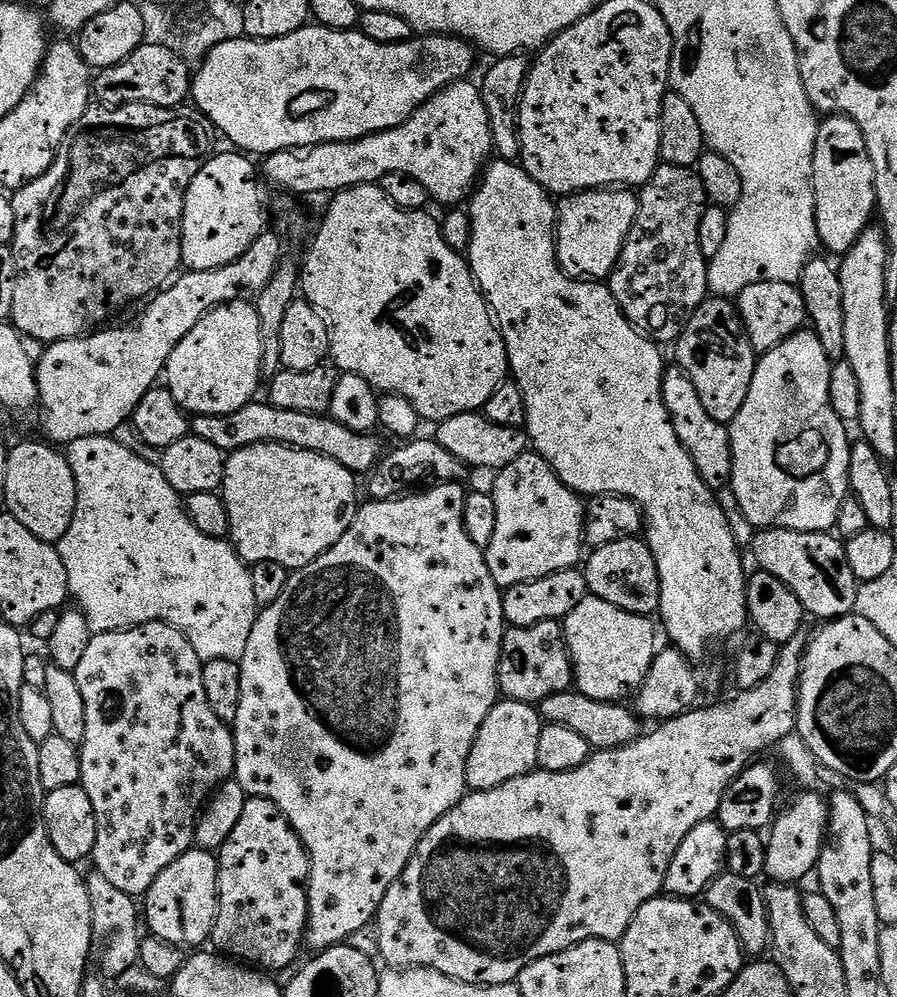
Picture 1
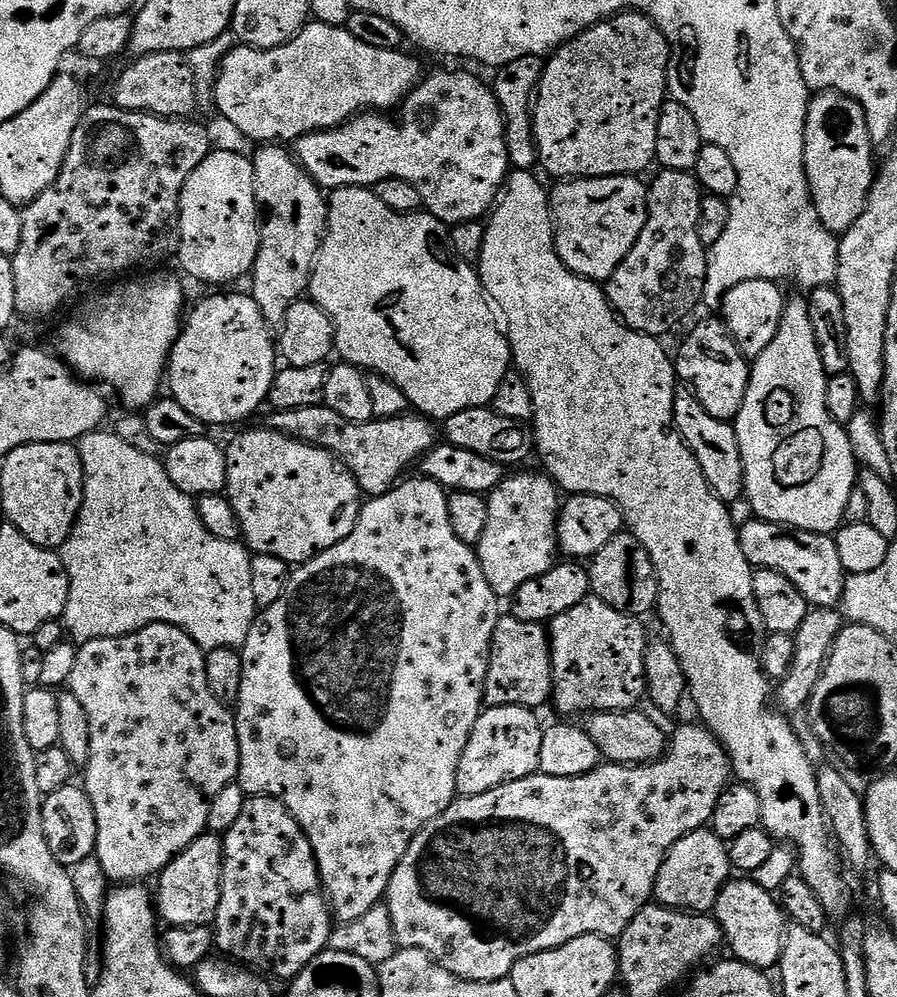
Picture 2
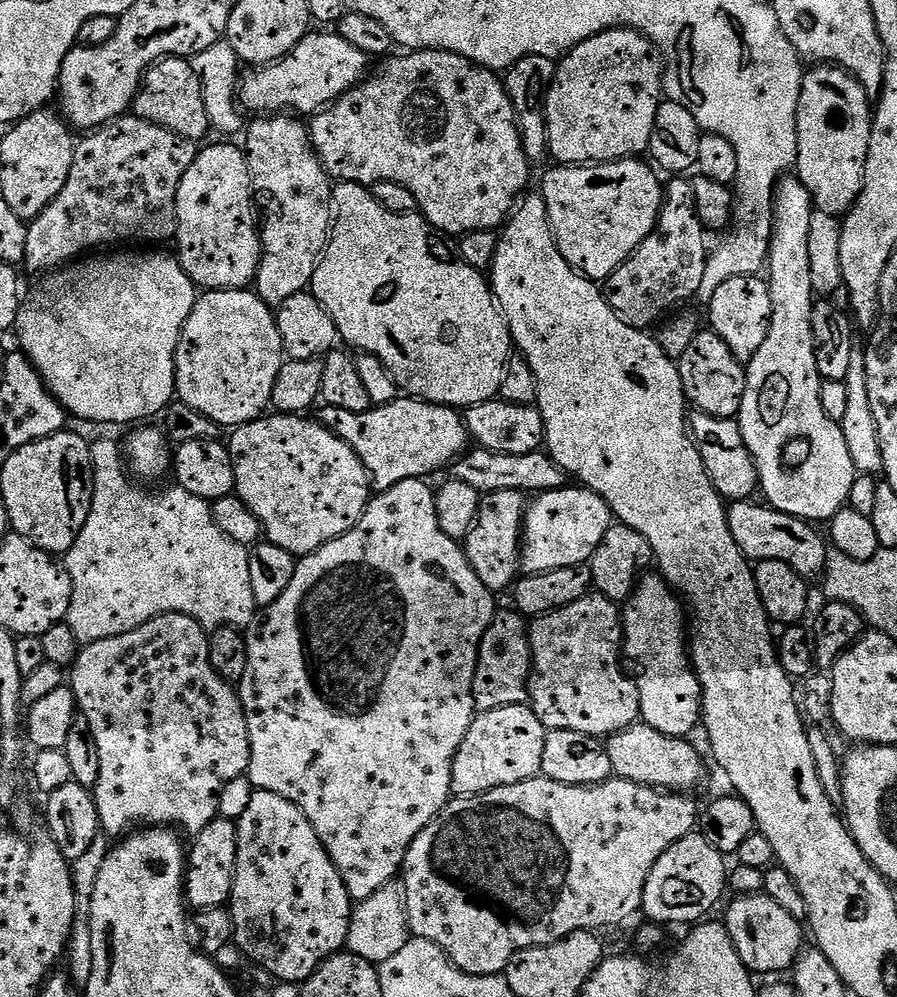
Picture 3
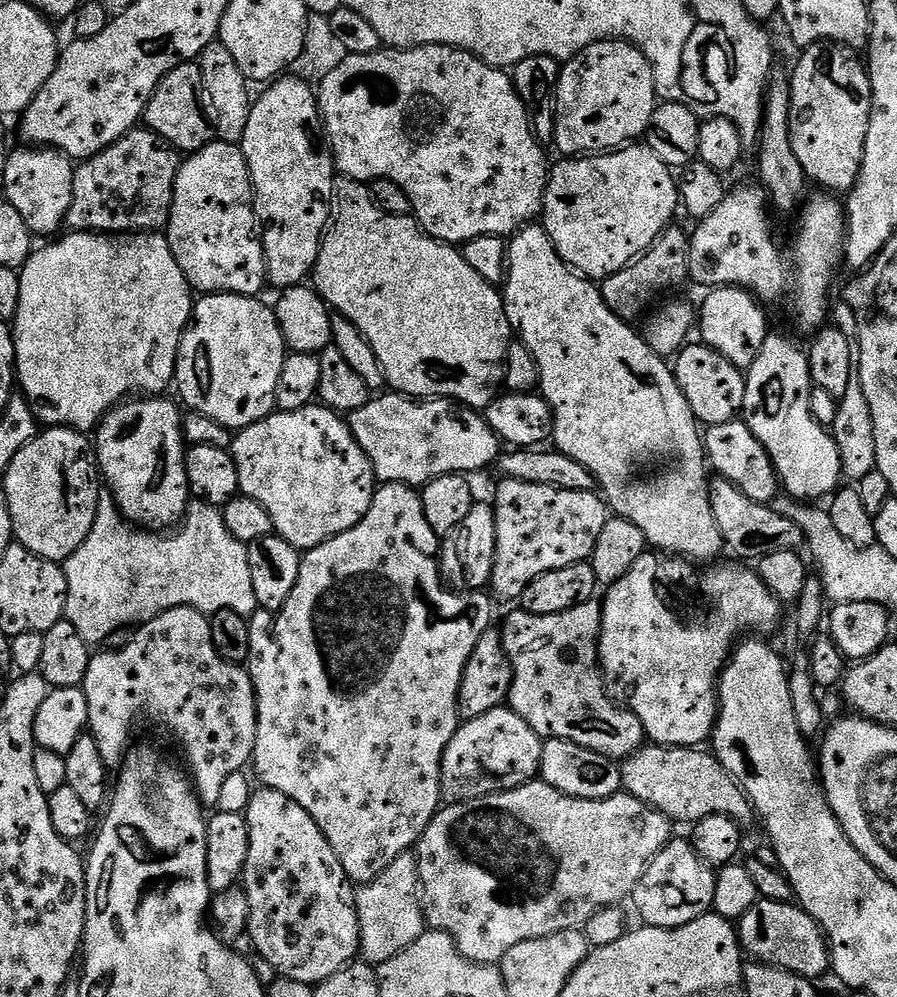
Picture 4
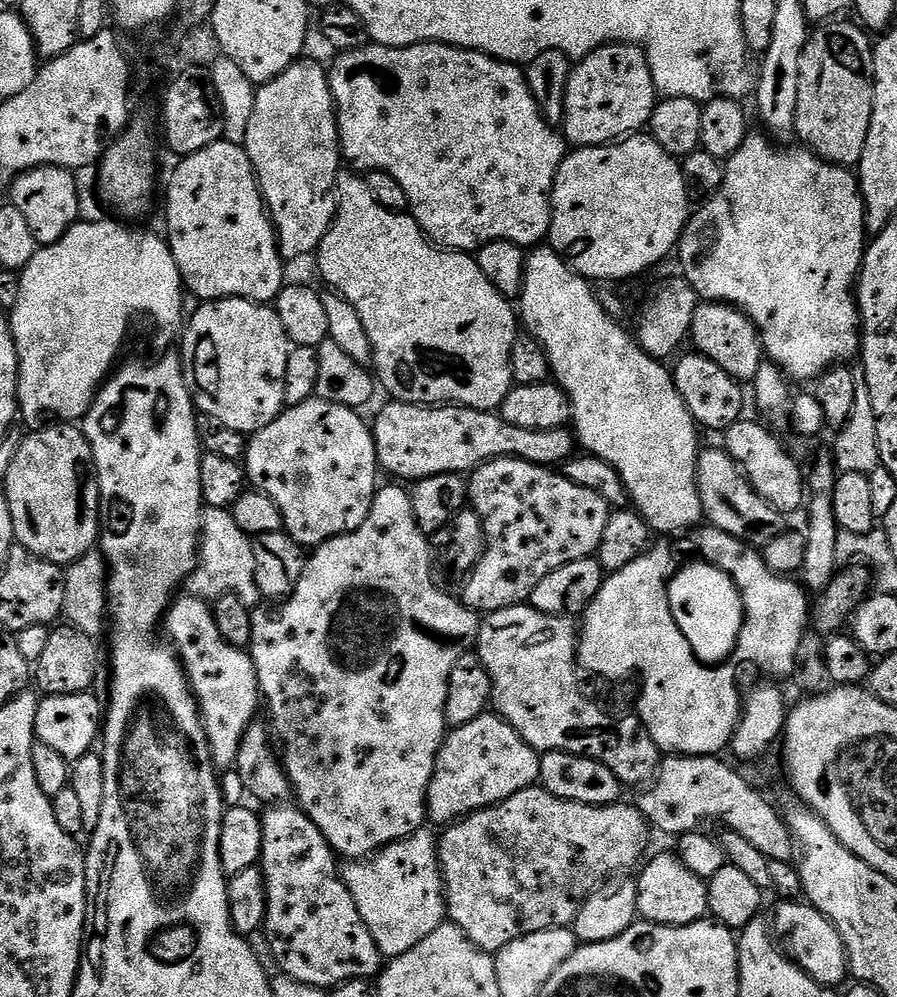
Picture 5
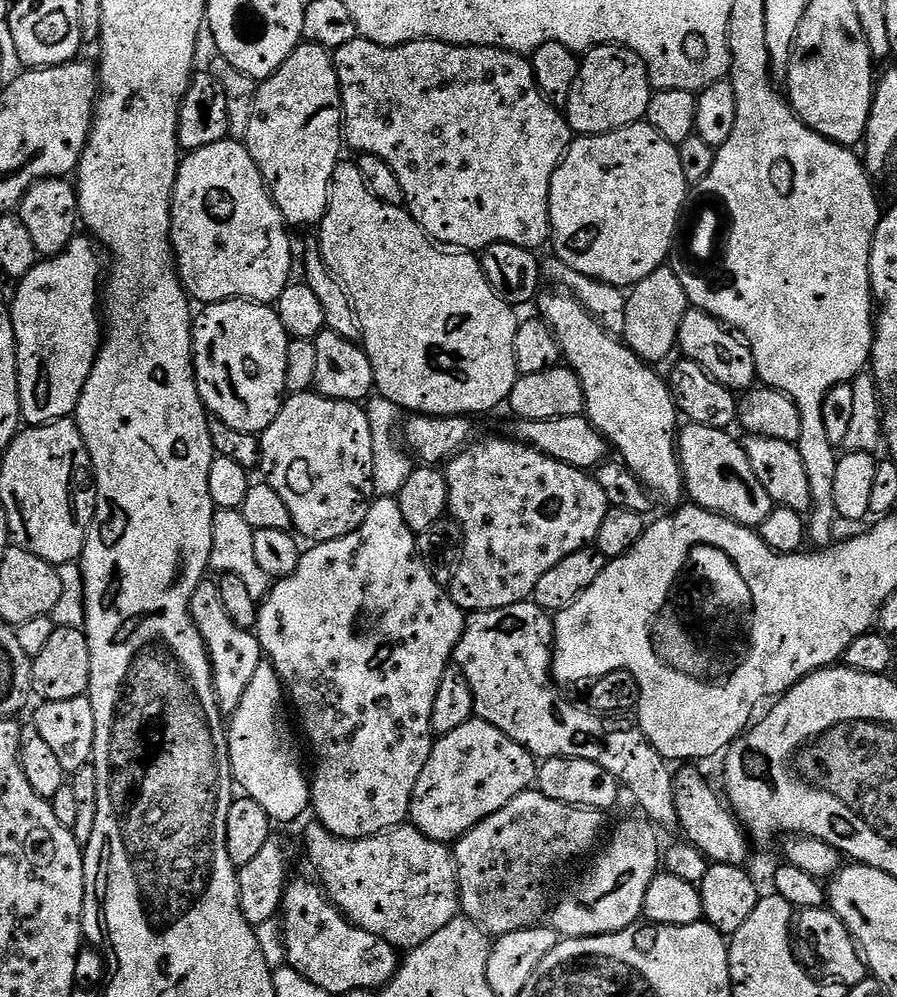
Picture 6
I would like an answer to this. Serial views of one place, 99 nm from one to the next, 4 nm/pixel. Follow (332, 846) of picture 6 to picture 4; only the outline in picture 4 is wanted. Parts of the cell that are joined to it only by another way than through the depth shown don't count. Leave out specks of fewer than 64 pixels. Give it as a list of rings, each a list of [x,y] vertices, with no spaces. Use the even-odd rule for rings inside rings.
[[[405,854],[400,856],[374,882],[363,885],[356,893],[356,909],[358,910],[358,922],[360,923],[360,956],[373,966],[385,964],[390,958],[402,954],[426,930],[424,919],[424,906],[420,895],[420,871],[416,856]]]

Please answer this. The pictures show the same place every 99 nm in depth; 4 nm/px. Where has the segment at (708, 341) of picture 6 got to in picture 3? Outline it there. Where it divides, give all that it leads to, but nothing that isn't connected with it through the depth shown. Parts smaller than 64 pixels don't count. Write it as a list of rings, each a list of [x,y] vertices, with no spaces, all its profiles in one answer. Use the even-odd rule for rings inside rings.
[[[743,276],[742,278],[730,278],[730,282],[722,282],[722,286],[714,290],[714,298],[710,298],[710,302],[706,305],[706,312],[708,312],[709,322],[712,323],[709,324],[711,331],[716,332],[718,338],[726,342],[726,346],[730,346],[730,354],[734,354],[734,358],[742,362],[752,360],[754,354],[758,354],[758,349],[762,347],[762,342],[766,342],[770,330],[772,303],[767,279],[760,276]]]

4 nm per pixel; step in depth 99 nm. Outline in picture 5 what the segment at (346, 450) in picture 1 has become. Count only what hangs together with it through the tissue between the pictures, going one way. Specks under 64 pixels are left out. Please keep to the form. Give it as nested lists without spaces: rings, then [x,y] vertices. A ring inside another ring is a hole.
[[[401,400],[388,402],[377,414],[376,421],[371,421],[370,427],[379,467],[383,471],[385,468],[392,475],[389,477],[400,482],[415,482],[447,472],[468,474],[480,464],[503,456],[545,466],[560,466],[572,457],[578,444],[568,428],[522,430],[522,426],[510,426],[510,422],[496,412],[459,406],[404,404]]]

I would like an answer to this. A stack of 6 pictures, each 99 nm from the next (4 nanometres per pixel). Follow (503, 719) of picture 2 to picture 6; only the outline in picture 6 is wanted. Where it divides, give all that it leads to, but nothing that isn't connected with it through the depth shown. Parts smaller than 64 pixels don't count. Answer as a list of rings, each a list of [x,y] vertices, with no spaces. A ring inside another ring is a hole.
[[[468,720],[458,730],[450,730],[450,734],[439,737],[432,745],[432,753],[422,766],[422,775],[418,778],[418,786],[414,786],[414,798],[408,811],[410,823],[426,838],[436,840],[440,844],[451,845],[465,836],[471,828],[478,826],[490,814],[498,814],[506,802],[518,798],[518,794],[529,791],[538,780],[538,761],[530,755],[518,742],[506,738],[498,726],[490,726],[490,722]]]

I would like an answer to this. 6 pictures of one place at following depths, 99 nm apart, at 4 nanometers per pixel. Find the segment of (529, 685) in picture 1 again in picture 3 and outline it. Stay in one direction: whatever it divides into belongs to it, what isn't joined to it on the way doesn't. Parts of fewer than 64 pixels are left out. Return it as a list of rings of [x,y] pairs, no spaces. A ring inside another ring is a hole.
[[[501,607],[496,611],[478,646],[478,662],[474,670],[472,691],[477,713],[498,710],[502,706],[529,703],[528,684],[532,680],[532,651],[528,641],[528,624],[519,612],[508,608]]]

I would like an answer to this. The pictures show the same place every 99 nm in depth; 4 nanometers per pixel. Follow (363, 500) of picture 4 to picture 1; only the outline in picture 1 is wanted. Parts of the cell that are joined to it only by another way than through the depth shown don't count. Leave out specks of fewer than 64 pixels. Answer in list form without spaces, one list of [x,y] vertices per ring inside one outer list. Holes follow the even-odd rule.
[[[255,444],[231,453],[224,462],[222,495],[230,518],[230,543],[251,566],[258,562],[278,562],[290,570],[310,566],[330,546],[346,534],[354,522],[357,477],[346,466],[310,450],[298,450],[285,444]]]

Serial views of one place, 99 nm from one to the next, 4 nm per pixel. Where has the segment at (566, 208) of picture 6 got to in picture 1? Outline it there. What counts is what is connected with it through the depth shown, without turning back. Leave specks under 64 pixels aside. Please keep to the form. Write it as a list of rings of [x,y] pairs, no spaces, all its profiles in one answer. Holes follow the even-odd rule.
[[[624,186],[594,188],[563,197],[556,221],[556,261],[560,269],[568,276],[607,281],[634,226],[639,205],[637,193]]]

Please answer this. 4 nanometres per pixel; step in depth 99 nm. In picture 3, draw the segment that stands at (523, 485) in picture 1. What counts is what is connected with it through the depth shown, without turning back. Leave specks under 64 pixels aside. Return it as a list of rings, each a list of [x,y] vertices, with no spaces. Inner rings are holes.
[[[498,490],[480,497],[478,518],[470,534],[462,541],[464,554],[474,574],[478,574],[482,586],[493,594],[501,594],[513,587],[518,579],[520,566],[520,546],[524,535],[525,493],[514,490]]]

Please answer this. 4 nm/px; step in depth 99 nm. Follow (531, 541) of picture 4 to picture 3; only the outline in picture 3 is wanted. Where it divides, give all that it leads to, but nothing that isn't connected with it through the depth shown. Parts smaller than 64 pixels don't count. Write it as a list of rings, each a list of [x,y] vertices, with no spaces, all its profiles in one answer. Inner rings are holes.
[[[565,486],[553,492],[542,492],[536,500],[527,505],[524,514],[524,535],[520,546],[520,566],[527,575],[542,574],[550,570],[578,568],[587,565],[592,559],[594,550],[602,546],[602,538],[606,538],[606,530],[610,530],[614,517],[608,503],[598,494],[583,486]]]

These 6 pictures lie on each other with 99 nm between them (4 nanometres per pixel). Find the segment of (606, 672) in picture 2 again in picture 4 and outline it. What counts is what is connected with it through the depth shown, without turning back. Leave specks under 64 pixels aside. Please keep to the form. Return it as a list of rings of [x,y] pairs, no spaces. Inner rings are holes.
[[[593,598],[570,610],[562,610],[562,614],[545,616],[523,610],[515,611],[505,618],[500,634],[504,653],[508,655],[512,667],[512,685],[508,691],[507,707],[513,708],[518,718],[522,718],[522,722],[526,722],[526,726],[530,726],[530,730],[534,730],[544,740],[574,742],[578,746],[586,746],[586,750],[594,750],[617,762],[627,760],[645,747],[646,737],[642,722],[628,707],[620,705],[619,708],[615,704],[617,701],[610,695],[600,670],[598,653],[602,626],[601,601]]]

